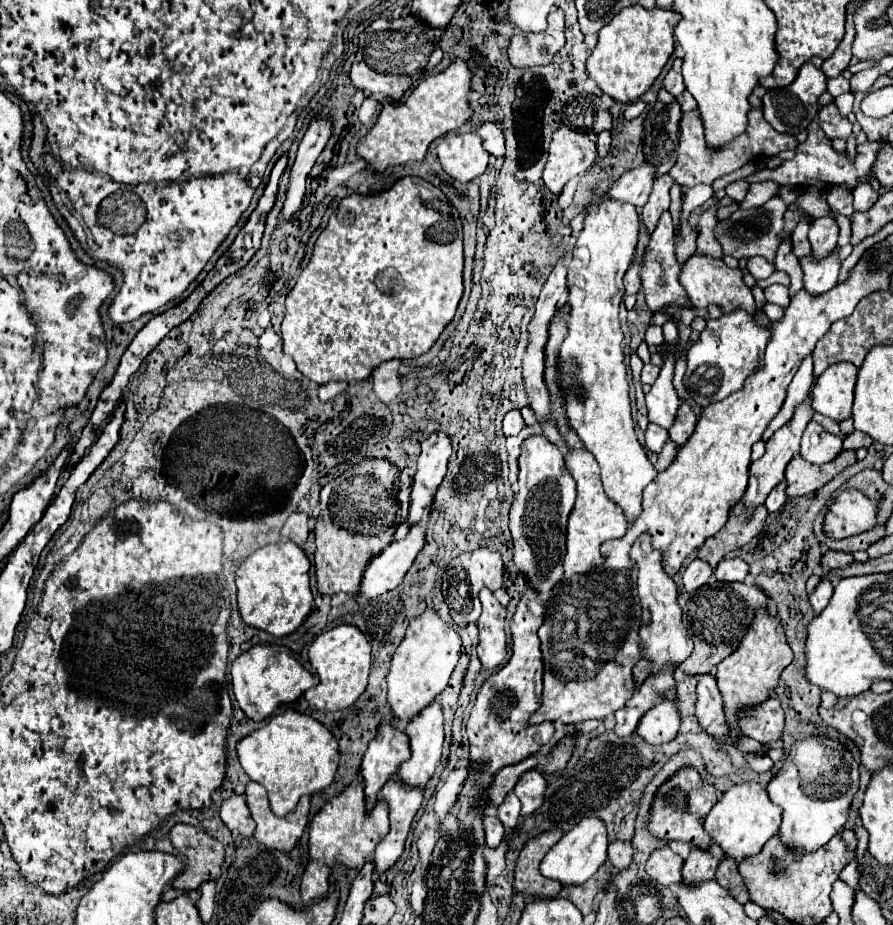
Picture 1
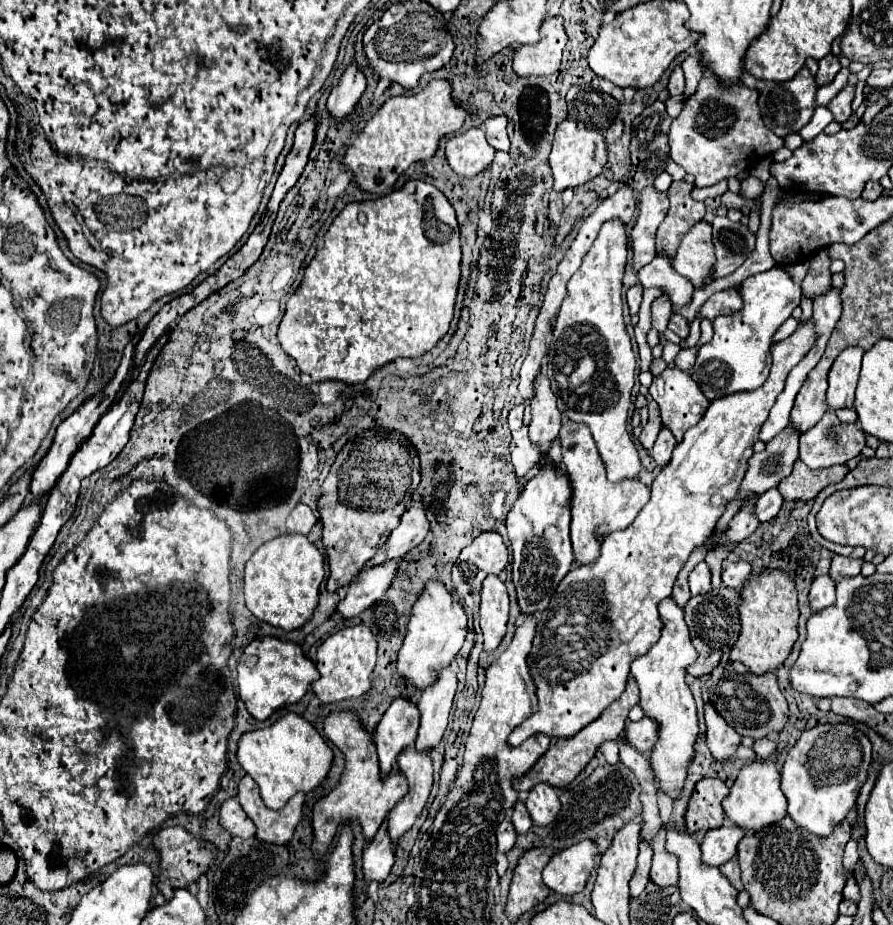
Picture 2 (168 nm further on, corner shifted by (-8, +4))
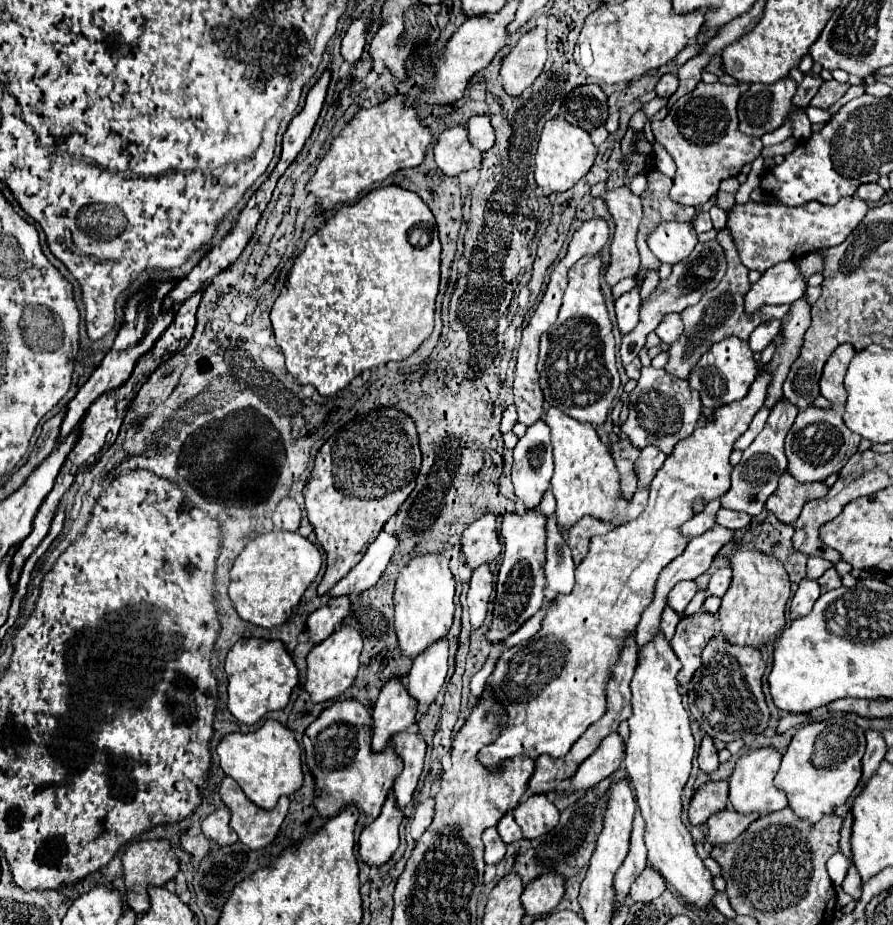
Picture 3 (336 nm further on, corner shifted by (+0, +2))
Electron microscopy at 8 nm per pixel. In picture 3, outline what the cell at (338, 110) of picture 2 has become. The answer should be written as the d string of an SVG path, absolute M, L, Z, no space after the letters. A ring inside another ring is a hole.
M361 15L357 21L353 21L347 35L343 37L341 55L343 55L343 61L349 63L351 67L355 67L361 61L365 37L367 37L367 25L369 25L369 15Z

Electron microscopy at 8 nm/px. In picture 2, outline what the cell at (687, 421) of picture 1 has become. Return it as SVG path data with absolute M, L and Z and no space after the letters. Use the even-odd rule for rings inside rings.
M667 367L661 375L653 377L653 383L649 387L649 393L653 397L653 401L659 405L659 413L661 413L661 427L669 429L673 433L673 437L677 441L683 441L683 433L697 425L703 417L703 413L709 407L707 397L701 393L701 389L697 387L697 383L691 379L689 373L677 369L677 367Z

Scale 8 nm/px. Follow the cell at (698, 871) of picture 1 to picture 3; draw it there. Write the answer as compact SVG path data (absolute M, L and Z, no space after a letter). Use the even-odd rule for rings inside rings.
M719 811L715 815L709 817L707 825L709 825L709 833L707 833L707 843L711 845L725 845L731 843L737 835L743 833L743 829L755 821L759 815L751 813L751 815L741 815L737 811Z

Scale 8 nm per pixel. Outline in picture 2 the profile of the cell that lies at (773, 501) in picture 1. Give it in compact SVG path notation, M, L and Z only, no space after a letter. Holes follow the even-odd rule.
M773 489L773 491L767 491L765 495L761 495L757 499L753 513L761 523L765 523L765 521L771 521L779 513L781 505L783 505L783 497L779 495L777 489Z

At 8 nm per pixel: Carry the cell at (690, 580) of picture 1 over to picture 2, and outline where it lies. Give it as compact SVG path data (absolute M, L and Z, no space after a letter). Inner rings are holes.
M705 561L697 563L695 569L689 573L689 589L691 595L703 595L705 591L709 591L711 587L711 575L709 575L709 567Z

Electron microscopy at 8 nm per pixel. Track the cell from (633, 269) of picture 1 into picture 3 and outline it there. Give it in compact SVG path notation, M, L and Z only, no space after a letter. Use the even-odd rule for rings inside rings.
M640 285L631 289L629 293L623 293L615 299L615 313L617 313L617 327L621 333L629 333L633 325L639 322L639 310L641 307Z

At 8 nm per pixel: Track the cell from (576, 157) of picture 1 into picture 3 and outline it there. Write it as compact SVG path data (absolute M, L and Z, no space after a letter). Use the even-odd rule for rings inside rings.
M561 115L547 121L539 137L539 147L535 155L535 181L539 191L543 195L551 195L555 191L571 189L583 175L589 173L595 157L597 157L597 147L593 145L587 131L583 131L581 127L573 127Z

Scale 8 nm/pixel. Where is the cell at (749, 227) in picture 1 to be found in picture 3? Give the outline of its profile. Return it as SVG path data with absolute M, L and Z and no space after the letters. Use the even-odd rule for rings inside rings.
M711 239L711 241L705 241L705 243L697 243L697 247L685 259L685 263L673 265L671 277L667 281L659 281L659 285L651 293L649 301L641 307L641 321L637 323L637 327L631 333L623 335L623 341L621 341L621 347L619 347L619 355L623 359L623 365L631 363L639 355L641 347L645 345L647 333L657 329L657 325L663 319L663 315L667 315L667 313L681 313L685 307L695 305L709 289L715 289L719 285L719 281L725 275L725 271L727 271L725 251L721 249L721 245L717 245L717 239Z

